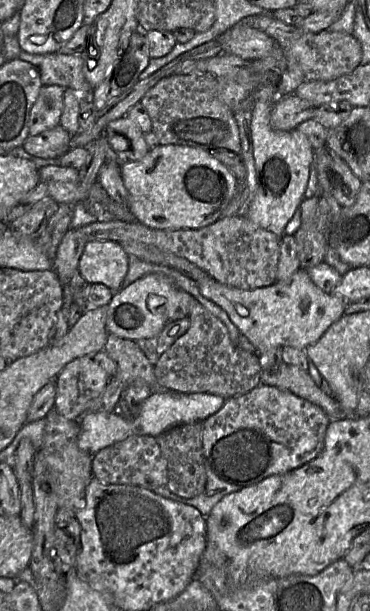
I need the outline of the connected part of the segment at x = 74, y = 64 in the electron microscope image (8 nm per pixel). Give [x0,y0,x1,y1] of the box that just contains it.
[19,51,93,98]

